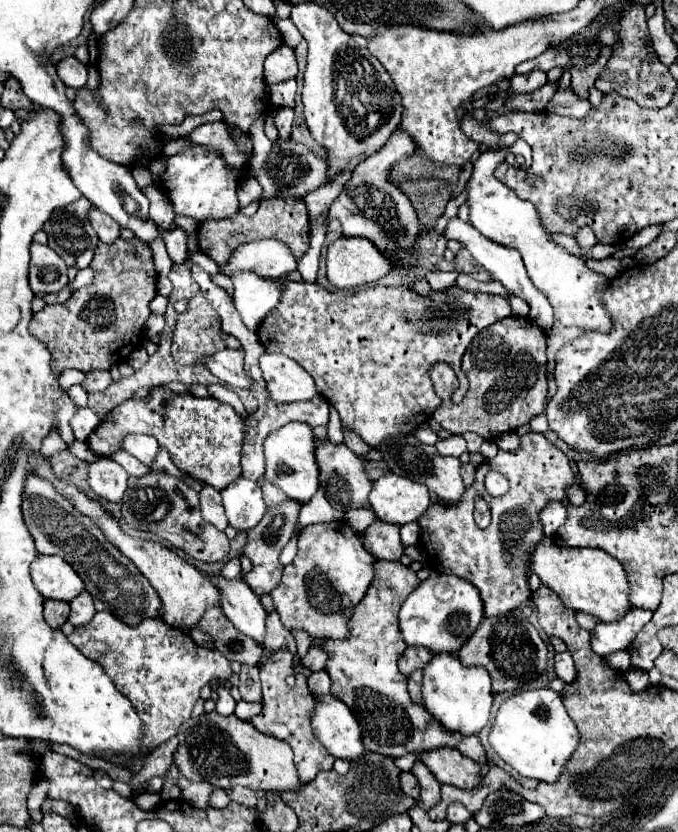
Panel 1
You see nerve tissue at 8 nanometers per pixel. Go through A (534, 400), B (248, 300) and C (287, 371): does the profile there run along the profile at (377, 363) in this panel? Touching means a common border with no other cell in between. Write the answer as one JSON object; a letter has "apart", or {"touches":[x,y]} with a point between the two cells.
{"A":{"touches":[463,354]},"B":{"touches":[279,301]},"C":{"touches":[299,365]}}

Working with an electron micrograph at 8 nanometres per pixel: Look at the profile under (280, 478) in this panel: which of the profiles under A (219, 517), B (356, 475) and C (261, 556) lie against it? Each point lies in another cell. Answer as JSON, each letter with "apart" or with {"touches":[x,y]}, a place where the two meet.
{"A":"apart","B":{"touches":[315,460]},"C":{"touches":[294,501]}}

